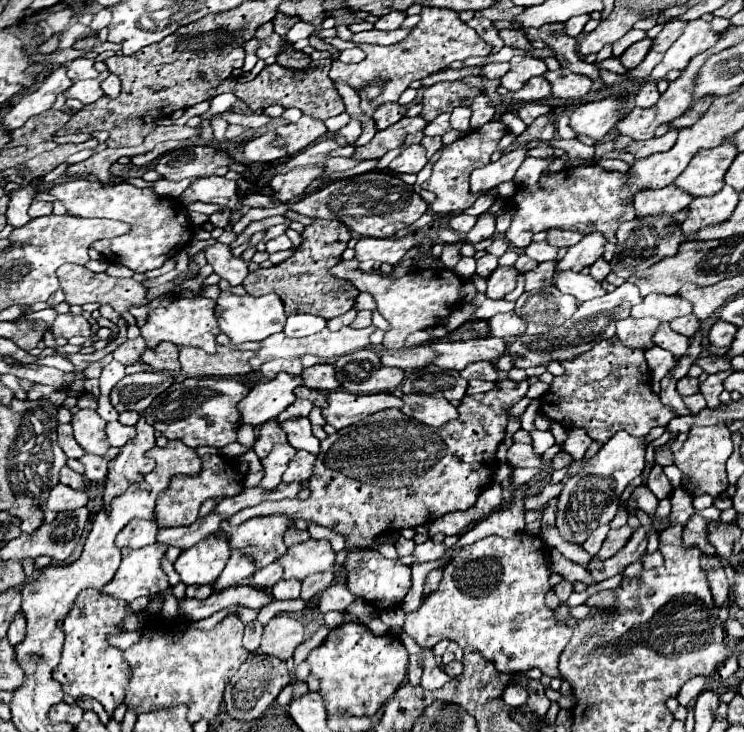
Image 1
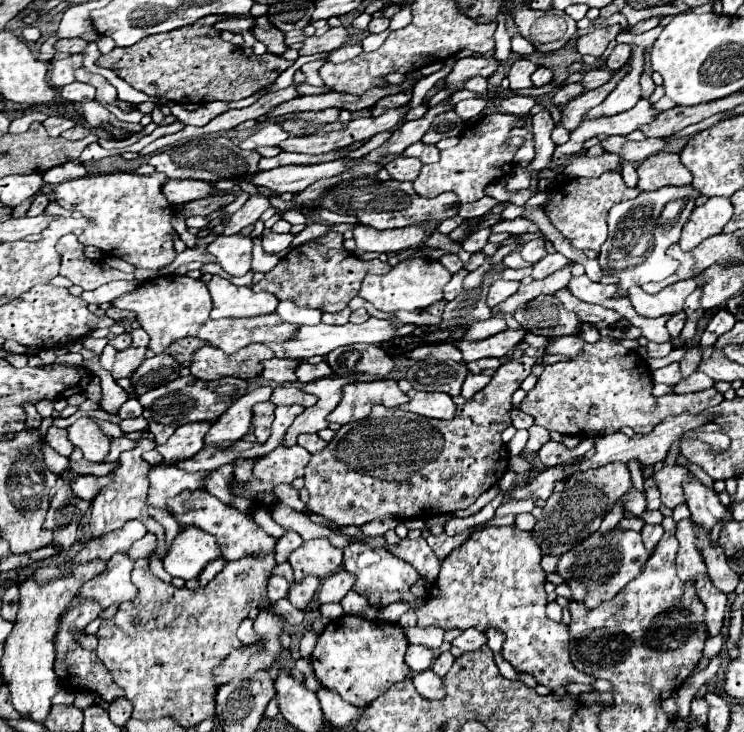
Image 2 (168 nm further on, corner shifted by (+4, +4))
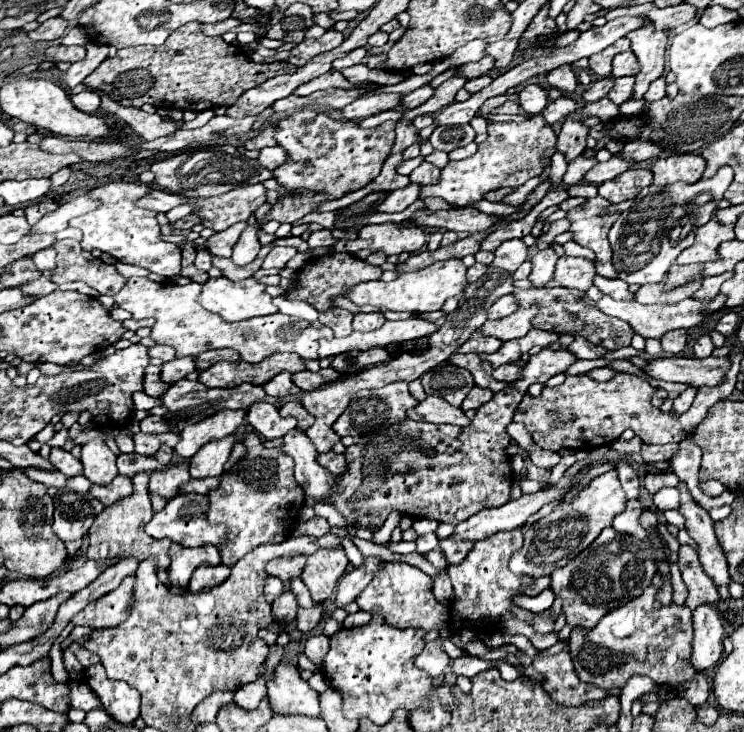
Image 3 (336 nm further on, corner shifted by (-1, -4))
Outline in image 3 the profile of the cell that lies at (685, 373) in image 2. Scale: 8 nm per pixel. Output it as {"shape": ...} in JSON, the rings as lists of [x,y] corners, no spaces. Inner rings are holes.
{"shape":[[[700,336],[698,340],[696,340],[696,344],[694,344],[694,356],[696,358],[708,358],[710,354],[712,354],[712,350],[714,350],[714,344],[712,344],[712,338],[710,336]]]}

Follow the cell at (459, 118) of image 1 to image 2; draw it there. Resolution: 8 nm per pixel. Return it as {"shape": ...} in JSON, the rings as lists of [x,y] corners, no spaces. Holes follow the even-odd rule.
{"shape":[[[469,98],[469,100],[461,100],[455,104],[455,112],[459,112],[459,118],[463,118],[463,122],[467,124],[471,118],[479,116],[485,110],[487,102],[481,98]]]}

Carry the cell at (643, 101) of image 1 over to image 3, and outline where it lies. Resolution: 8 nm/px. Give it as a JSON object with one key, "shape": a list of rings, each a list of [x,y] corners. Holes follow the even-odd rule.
{"shape":[[[662,76],[662,78],[658,78],[658,80],[654,80],[654,82],[650,84],[648,92],[644,94],[644,100],[646,100],[646,102],[654,102],[654,100],[660,100],[660,98],[664,98],[664,96],[666,96],[666,80],[664,80],[664,76]]]}

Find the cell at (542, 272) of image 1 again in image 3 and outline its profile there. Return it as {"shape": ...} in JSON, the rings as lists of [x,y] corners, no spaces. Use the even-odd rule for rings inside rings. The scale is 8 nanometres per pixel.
{"shape":[[[562,256],[554,272],[554,280],[560,286],[583,292],[592,286],[594,276],[596,276],[594,262],[590,262],[588,258],[572,258],[572,256]]]}

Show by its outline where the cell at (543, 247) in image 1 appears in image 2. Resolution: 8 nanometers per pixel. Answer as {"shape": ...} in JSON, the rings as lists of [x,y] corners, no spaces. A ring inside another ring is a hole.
{"shape":[[[531,240],[531,242],[527,242],[527,244],[523,244],[523,248],[521,248],[521,256],[523,256],[523,260],[527,260],[529,264],[535,264],[535,262],[539,262],[543,256],[547,254],[547,250],[545,250],[545,240]]]}

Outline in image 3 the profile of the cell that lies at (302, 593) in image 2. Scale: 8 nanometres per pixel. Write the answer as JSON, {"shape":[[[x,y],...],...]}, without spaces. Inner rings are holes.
{"shape":[[[314,606],[314,608],[300,608],[296,622],[298,622],[298,630],[308,634],[310,630],[316,628],[316,624],[322,620],[322,606]]]}

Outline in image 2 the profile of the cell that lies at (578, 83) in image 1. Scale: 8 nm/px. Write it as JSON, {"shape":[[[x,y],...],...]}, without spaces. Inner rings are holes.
{"shape":[[[593,68],[593,70],[589,70],[589,72],[583,74],[581,84],[585,86],[585,90],[593,90],[593,88],[605,84],[605,82],[611,78],[611,74],[613,74],[613,72],[607,70],[607,68]]]}

